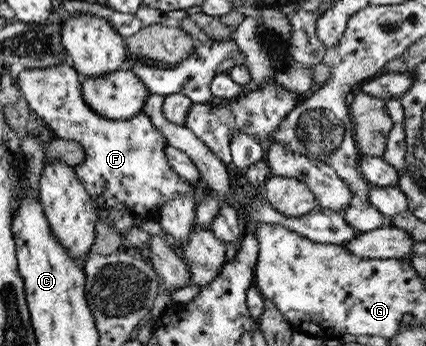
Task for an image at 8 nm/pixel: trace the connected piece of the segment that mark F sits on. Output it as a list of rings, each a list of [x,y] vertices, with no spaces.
[[[69,63],[58,67],[47,68],[17,68],[16,86],[23,95],[30,111],[37,114],[40,122],[50,130],[57,139],[74,140],[84,150],[83,162],[73,167],[73,172],[81,186],[85,188],[87,196],[95,204],[97,217],[105,222],[109,228],[117,232],[117,236],[123,240],[125,232],[133,226],[147,222],[147,220],[158,220],[159,208],[167,202],[171,202],[175,196],[193,196],[194,186],[188,181],[177,176],[169,163],[165,160],[163,146],[168,146],[163,135],[153,126],[149,118],[143,114],[137,114],[128,120],[108,120],[97,115],[81,97],[79,91],[80,75]]]

